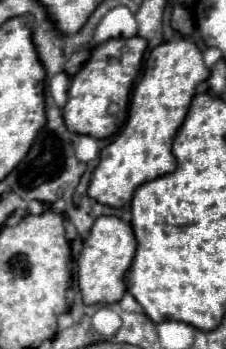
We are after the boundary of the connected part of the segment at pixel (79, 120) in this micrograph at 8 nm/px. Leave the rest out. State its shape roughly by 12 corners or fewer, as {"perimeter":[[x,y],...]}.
{"perimeter":[[107,40],[73,76],[71,132],[109,138],[127,120],[147,40]]}

